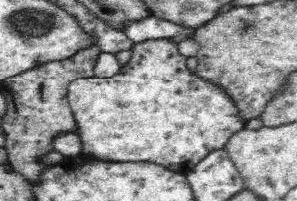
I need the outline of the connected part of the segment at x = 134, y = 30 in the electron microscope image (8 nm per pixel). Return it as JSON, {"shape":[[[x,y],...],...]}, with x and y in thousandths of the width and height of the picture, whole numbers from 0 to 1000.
{"shape":[[[492,90],[492,100],[431,100],[418,129],[418,169],[458,209],[532,199],[532,189],[579,189],[599,209],[606,179],[653,179],[660,139],[613,139],[545,90]]]}

